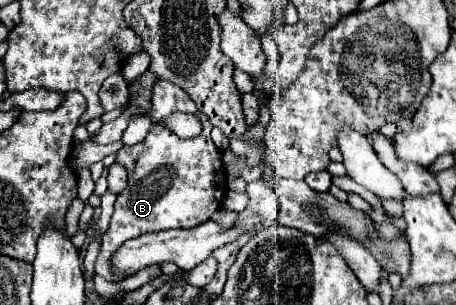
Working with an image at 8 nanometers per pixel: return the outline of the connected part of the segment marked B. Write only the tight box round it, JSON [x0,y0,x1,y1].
[96,80,226,280]

